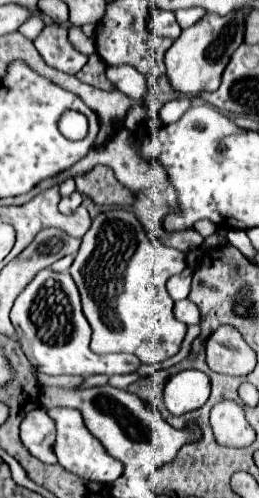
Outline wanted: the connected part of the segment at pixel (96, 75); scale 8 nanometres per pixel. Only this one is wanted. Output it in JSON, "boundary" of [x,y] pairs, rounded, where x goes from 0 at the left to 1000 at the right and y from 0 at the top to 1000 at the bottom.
{"boundary":[[[363,106],[363,110],[340,114],[340,127],[293,147],[293,155],[317,167],[340,167],[340,171],[363,171],[363,175],[386,175],[386,179],[440,179],[402,151],[402,135],[409,135],[409,127],[394,122],[394,114],[378,114]]]}

